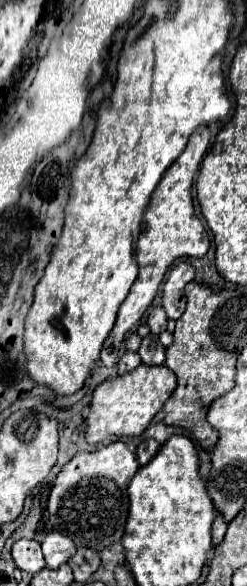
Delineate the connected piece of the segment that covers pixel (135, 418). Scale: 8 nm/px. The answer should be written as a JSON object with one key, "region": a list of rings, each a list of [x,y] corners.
{"region":[[[139,365],[131,373],[103,381],[101,385],[95,387],[93,399],[89,405],[87,431],[85,431],[87,443],[99,445],[109,435],[117,435],[117,437],[141,435],[151,423],[151,419],[157,415],[157,411],[163,407],[163,403],[171,397],[175,387],[177,387],[177,379],[173,371],[165,365],[161,367]]]}

